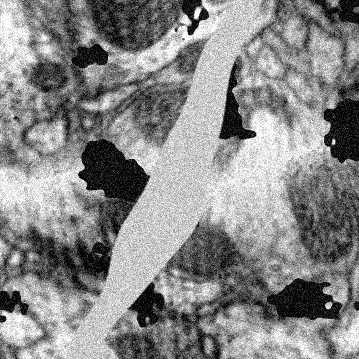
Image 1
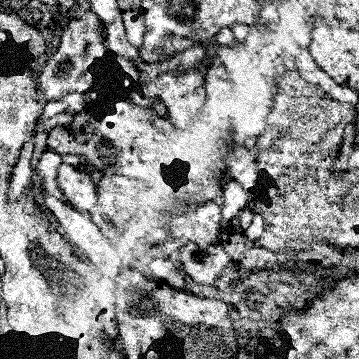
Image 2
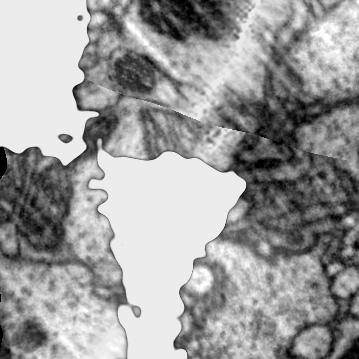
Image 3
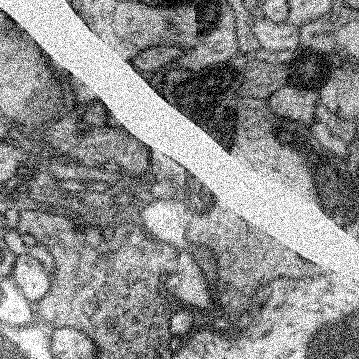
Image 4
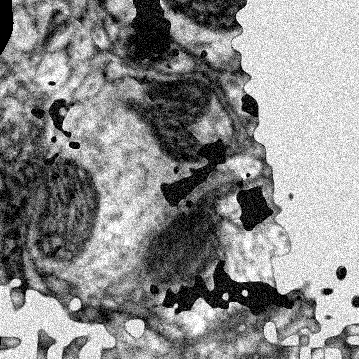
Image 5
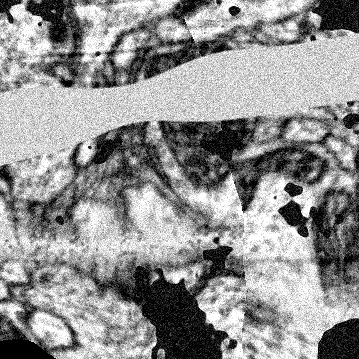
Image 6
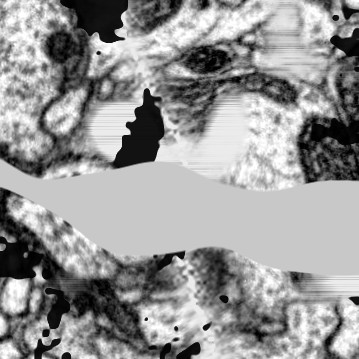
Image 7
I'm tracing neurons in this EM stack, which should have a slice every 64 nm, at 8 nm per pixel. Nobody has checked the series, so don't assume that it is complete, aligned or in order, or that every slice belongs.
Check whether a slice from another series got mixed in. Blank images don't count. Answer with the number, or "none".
2

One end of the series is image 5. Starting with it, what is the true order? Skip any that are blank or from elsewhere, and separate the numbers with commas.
5, 1, 7, 6, 3, 4

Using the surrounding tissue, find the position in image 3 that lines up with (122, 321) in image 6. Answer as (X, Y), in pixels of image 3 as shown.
(257, 309)

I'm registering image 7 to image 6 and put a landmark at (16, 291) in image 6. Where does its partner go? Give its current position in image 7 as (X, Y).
(20, 332)

